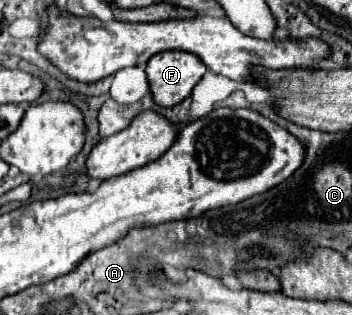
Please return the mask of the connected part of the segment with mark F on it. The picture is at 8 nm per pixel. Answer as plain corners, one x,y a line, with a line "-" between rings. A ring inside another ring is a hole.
159,52
159,56
147,62
153,100
159,106
183,102
205,72
207,66
197,56
191,56
191,52

